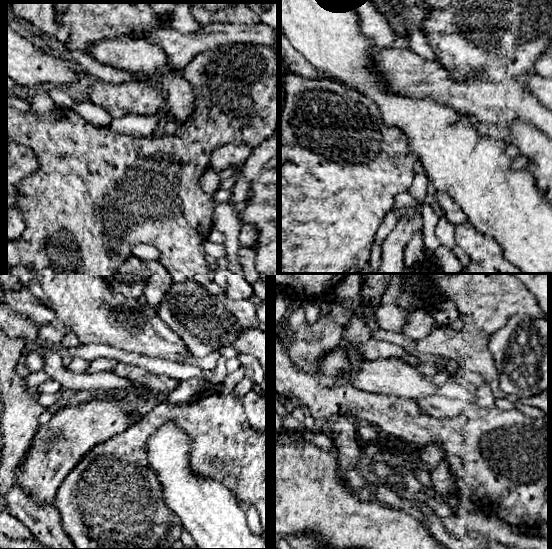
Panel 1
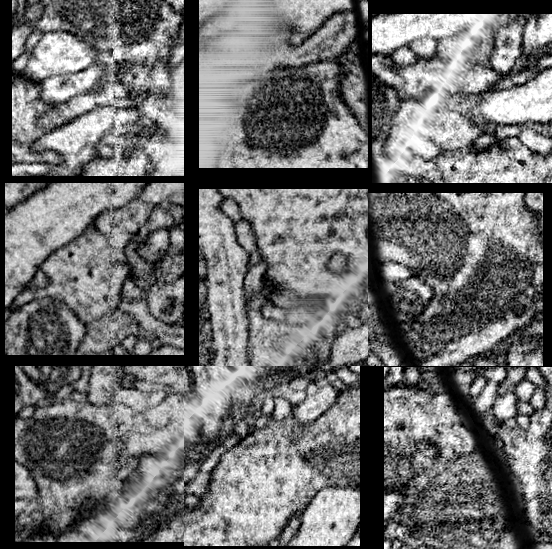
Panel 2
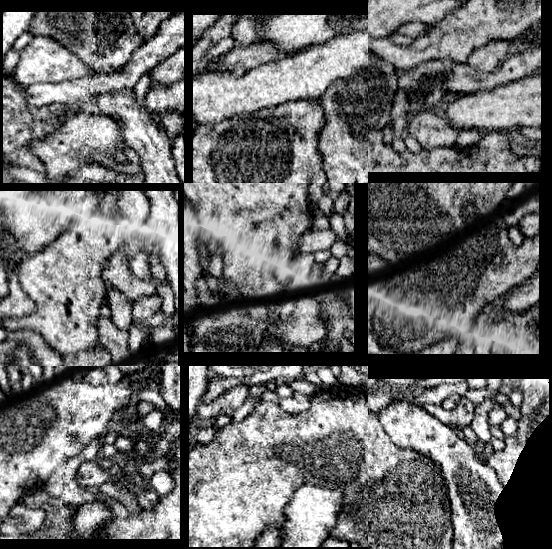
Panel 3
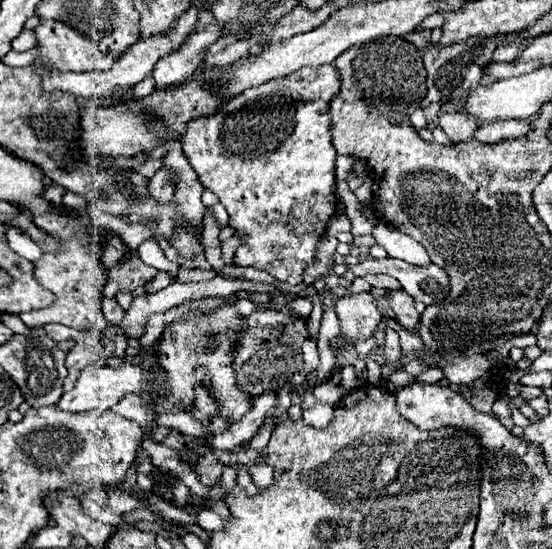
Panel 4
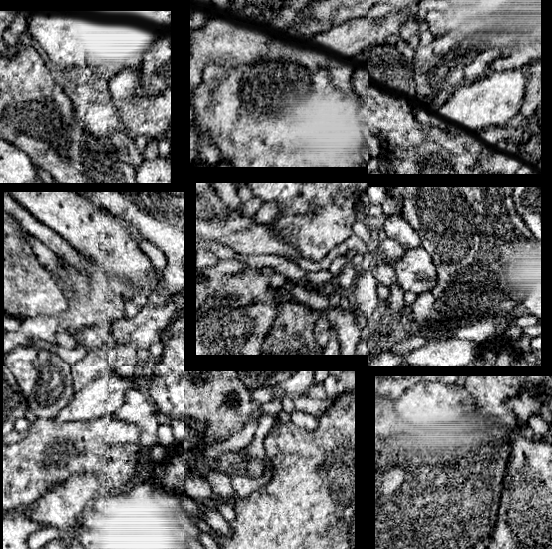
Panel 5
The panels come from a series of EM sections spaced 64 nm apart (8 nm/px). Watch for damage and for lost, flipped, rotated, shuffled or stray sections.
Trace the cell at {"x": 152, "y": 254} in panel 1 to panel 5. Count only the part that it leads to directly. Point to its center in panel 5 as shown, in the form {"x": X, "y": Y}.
{"x": 396, "y": 226}

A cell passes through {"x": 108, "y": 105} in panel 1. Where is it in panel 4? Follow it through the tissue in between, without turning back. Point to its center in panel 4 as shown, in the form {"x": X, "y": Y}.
{"x": 459, "y": 127}

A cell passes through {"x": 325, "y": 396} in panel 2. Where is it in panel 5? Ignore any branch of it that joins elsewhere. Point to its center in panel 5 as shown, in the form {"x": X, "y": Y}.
{"x": 300, "y": 419}

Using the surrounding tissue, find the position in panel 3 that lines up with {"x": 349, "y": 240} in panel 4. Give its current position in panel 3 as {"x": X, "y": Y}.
{"x": 323, "y": 256}

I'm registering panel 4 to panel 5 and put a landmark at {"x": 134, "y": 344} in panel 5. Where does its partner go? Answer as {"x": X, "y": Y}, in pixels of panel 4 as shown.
{"x": 122, "y": 338}

